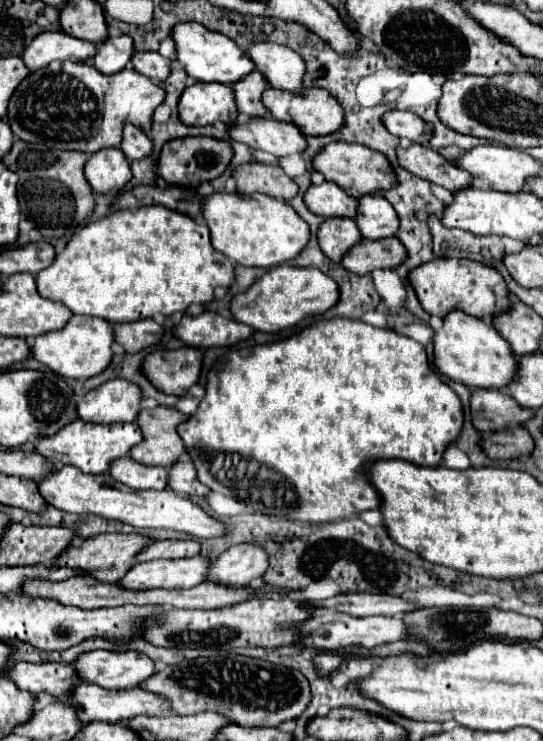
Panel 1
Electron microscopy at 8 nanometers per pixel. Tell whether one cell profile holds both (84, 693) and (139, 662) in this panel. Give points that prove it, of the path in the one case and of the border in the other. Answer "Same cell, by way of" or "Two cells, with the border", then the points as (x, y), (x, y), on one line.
Two cells, with the border (81, 682), (88, 682), (94, 685), (99, 685), (104, 689), (111, 690), (128, 690), (131, 688), (138, 688), (140, 686)

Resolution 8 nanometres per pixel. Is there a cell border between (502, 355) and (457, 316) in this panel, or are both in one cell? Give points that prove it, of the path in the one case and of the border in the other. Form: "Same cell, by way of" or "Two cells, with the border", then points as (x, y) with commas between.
Same cell, by way of (502, 354), (491, 341), (464, 330)

